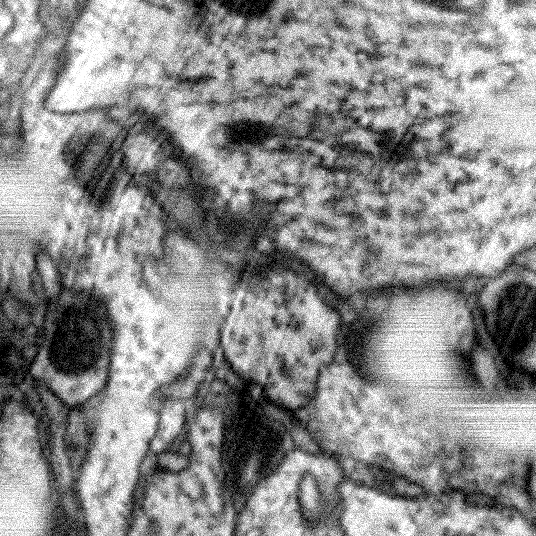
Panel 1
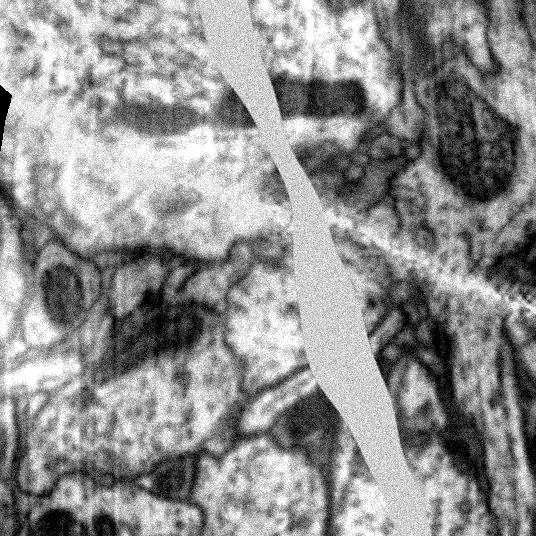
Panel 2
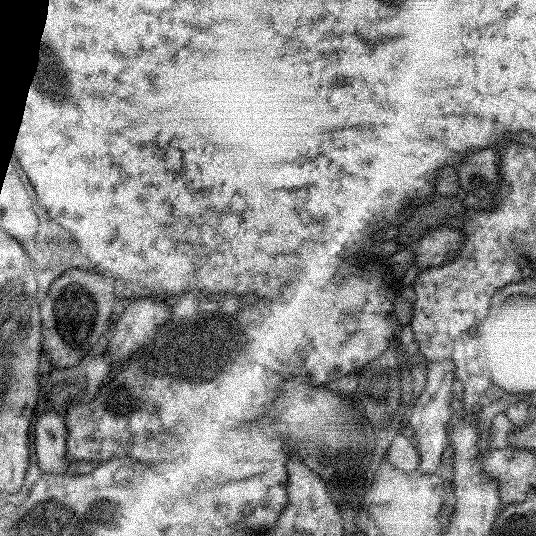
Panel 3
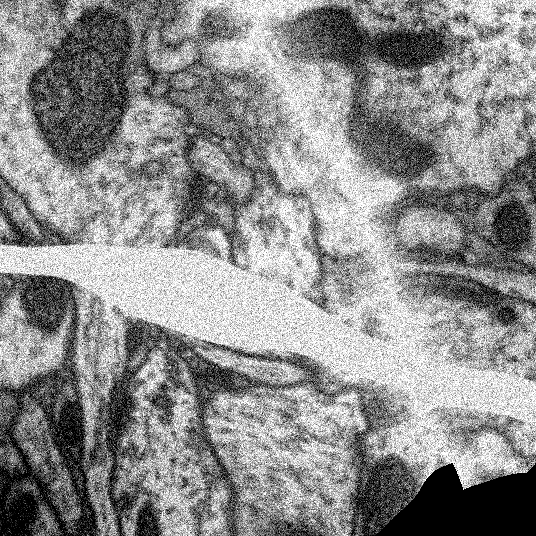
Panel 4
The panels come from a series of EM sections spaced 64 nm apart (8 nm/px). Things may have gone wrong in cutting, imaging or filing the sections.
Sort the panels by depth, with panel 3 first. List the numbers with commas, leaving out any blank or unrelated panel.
3, 1, 2, 4

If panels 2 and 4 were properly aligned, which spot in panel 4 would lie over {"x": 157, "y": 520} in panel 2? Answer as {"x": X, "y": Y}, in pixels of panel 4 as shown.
{"x": 399, "y": 443}

